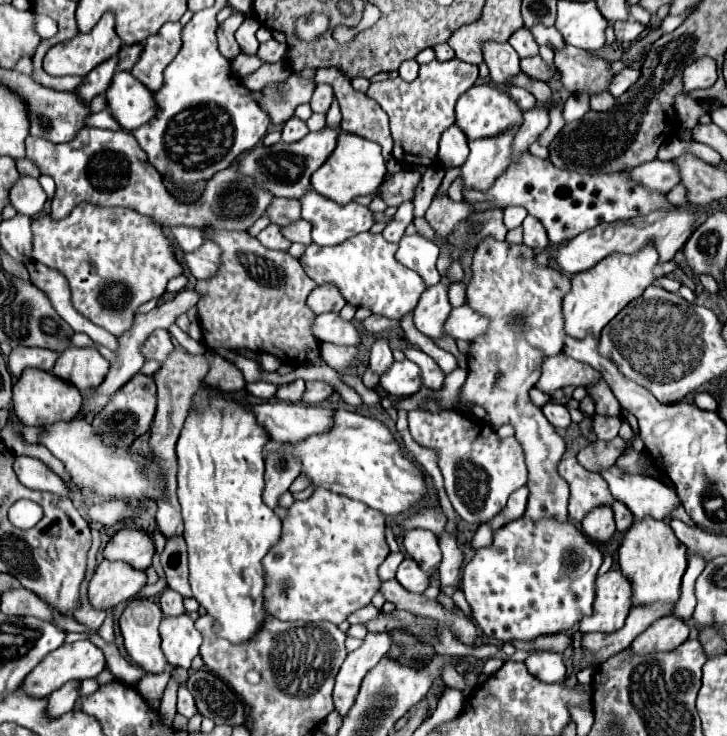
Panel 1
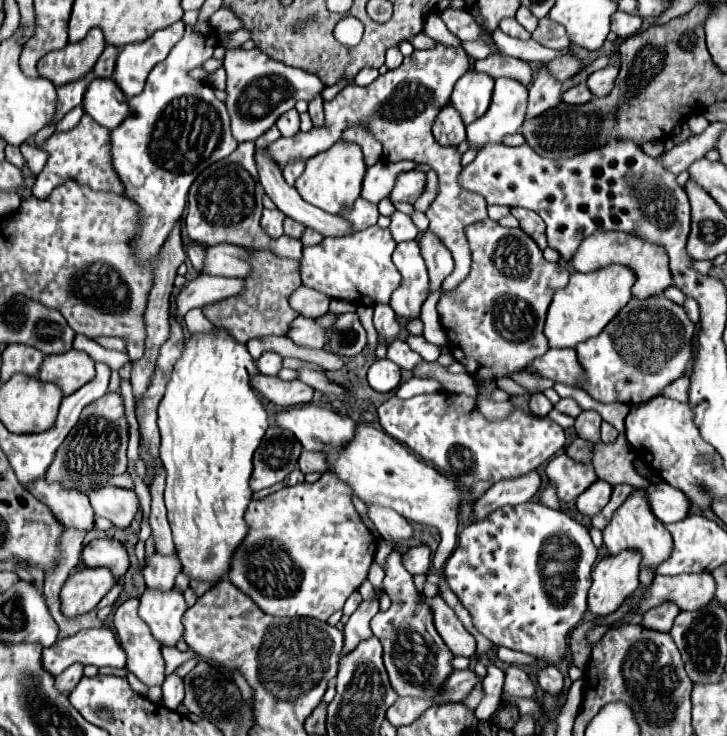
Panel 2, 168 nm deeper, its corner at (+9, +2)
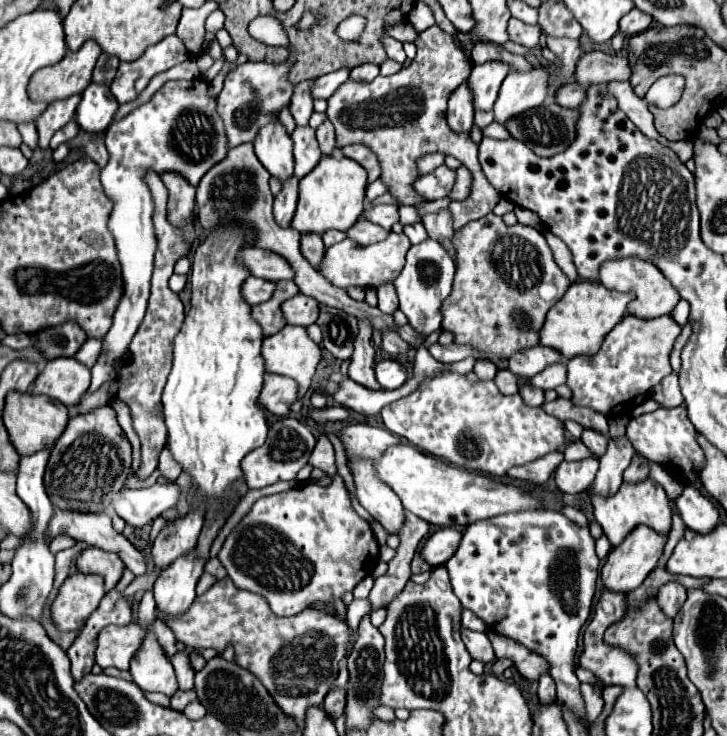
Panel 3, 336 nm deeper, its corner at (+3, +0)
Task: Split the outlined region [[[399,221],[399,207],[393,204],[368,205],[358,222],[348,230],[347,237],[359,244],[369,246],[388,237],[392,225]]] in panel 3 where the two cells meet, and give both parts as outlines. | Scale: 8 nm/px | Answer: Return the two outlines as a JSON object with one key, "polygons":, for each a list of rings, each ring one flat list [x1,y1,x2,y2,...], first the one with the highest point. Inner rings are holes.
{"polygons":[[[393,204,368,205,363,213,363,218,391,231,392,225,399,221,399,207]],[[361,217,354,226,345,230,345,234,356,244,359,244,359,246,369,246,375,242,385,240,388,237,389,231]]]}

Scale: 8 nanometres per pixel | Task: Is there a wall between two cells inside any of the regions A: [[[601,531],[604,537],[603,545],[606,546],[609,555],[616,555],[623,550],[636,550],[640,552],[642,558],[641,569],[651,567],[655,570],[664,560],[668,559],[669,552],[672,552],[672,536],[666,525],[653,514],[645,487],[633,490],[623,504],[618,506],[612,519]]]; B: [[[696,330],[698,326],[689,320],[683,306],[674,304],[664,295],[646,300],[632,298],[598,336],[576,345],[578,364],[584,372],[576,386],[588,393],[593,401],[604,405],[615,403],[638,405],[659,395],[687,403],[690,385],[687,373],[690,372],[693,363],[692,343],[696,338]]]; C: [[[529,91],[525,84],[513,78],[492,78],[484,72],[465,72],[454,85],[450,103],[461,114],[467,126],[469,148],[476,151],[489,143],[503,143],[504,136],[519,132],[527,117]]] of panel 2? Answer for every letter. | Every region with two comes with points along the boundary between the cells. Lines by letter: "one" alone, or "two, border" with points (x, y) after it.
A: one
B: two, border (686, 375), (681, 375), (668, 383), (661, 390), (661, 394)
C: two, border (495, 79), (487, 110), (467, 126)

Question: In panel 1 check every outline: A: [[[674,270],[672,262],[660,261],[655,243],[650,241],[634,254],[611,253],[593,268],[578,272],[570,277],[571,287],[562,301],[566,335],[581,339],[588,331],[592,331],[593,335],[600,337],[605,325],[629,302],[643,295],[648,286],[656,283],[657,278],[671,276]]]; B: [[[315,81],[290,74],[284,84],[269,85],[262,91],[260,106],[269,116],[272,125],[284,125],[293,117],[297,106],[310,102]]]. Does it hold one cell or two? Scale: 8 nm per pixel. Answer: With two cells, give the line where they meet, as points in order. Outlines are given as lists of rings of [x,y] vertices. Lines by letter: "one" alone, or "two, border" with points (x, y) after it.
A: one
B: one

